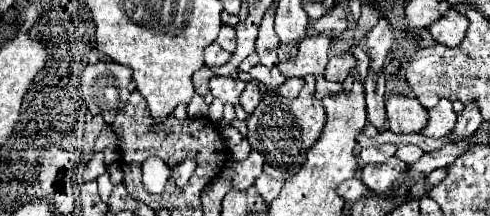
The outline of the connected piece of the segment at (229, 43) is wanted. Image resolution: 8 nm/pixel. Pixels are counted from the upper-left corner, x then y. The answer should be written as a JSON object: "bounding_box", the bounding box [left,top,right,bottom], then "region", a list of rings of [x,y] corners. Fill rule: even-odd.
{"bounding_box":[216,25,236,53],"region":[[[222,25],[216,43],[218,43],[222,49],[234,53],[234,51],[236,51],[236,31],[234,31],[234,27],[230,27],[230,25]]]}

